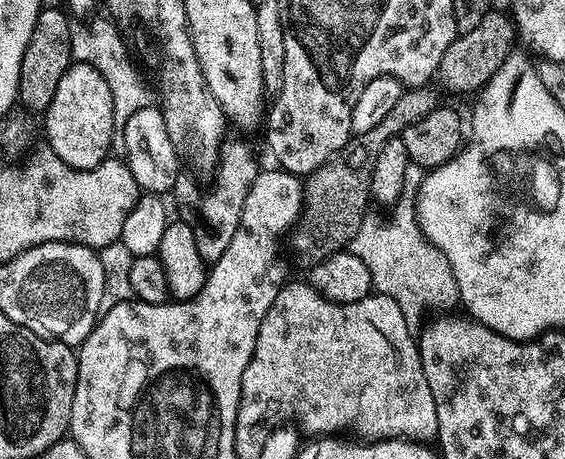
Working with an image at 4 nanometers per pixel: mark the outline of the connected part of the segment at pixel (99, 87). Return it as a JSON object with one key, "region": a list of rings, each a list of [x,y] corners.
{"region":[[[71,63],[60,78],[56,95],[46,107],[45,143],[68,166],[88,170],[101,164],[111,155],[113,145],[113,98],[108,82],[92,65]]]}

